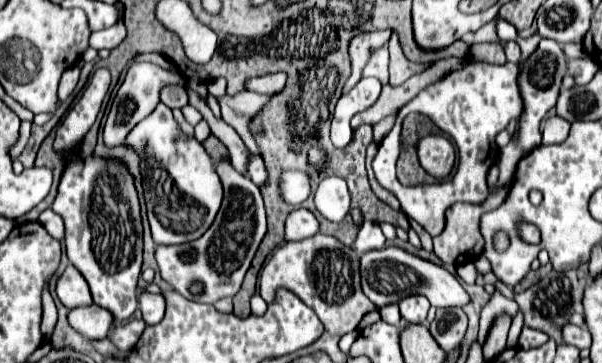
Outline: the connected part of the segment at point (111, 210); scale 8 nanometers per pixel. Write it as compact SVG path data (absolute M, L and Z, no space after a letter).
M99 68L87 82L83 96L67 112L53 142L55 152L65 158L59 192L53 210L65 220L65 248L69 262L85 276L93 302L113 312L115 322L129 318L137 310L137 280L143 262L141 204L135 178L115 158L81 158L81 144L91 130L111 83L111 74Z

